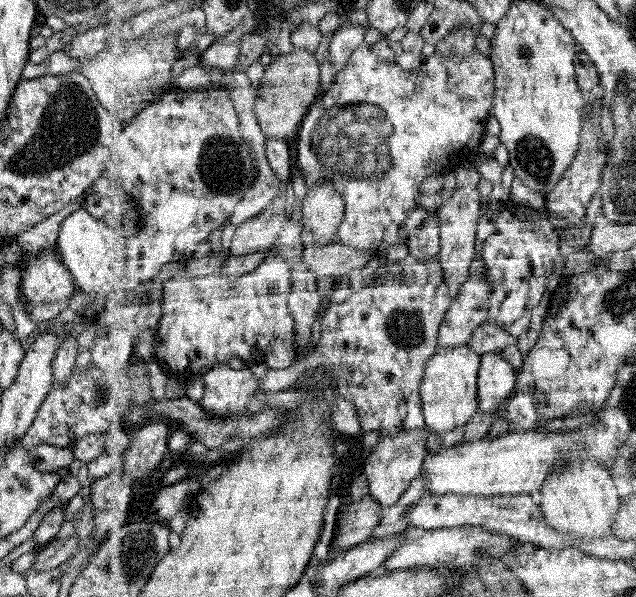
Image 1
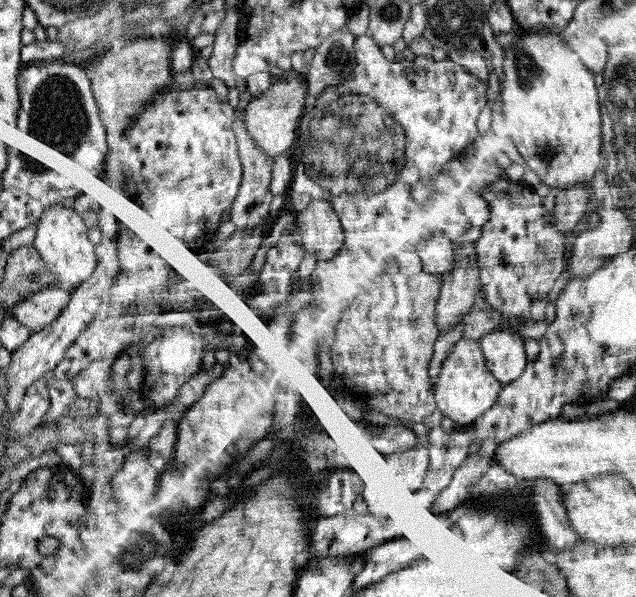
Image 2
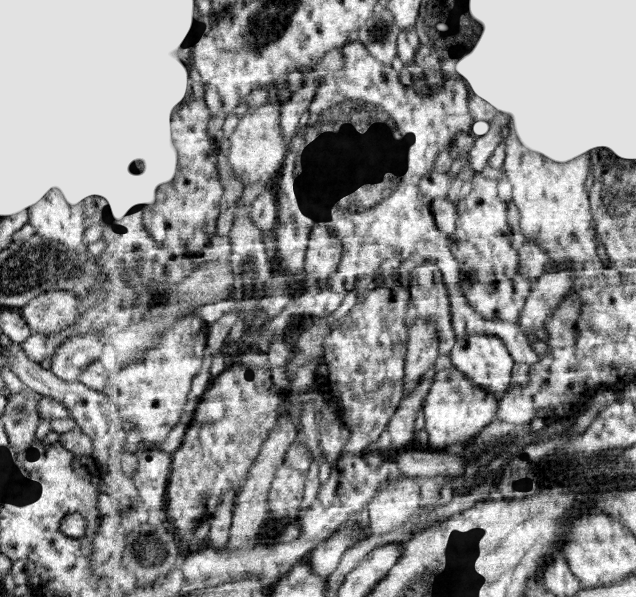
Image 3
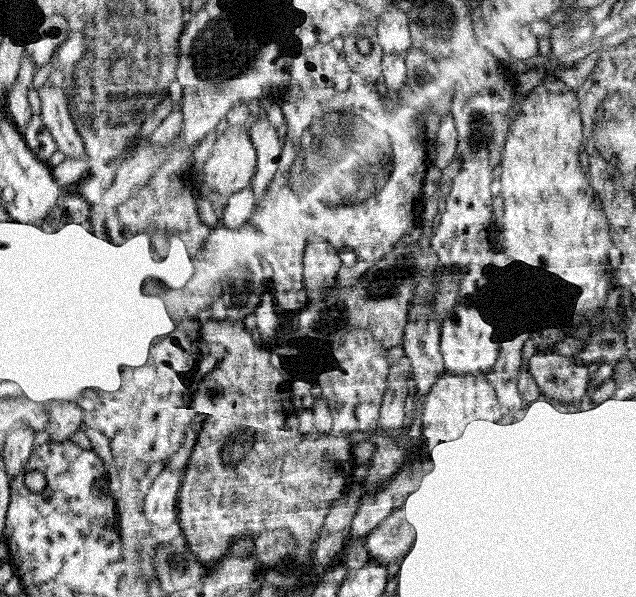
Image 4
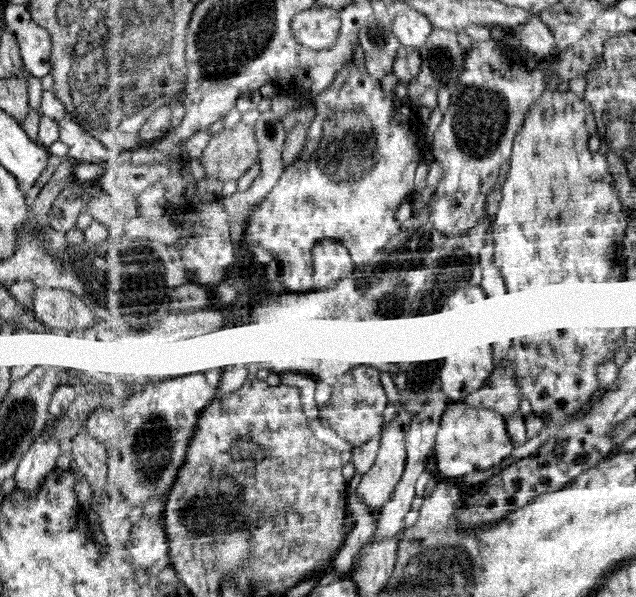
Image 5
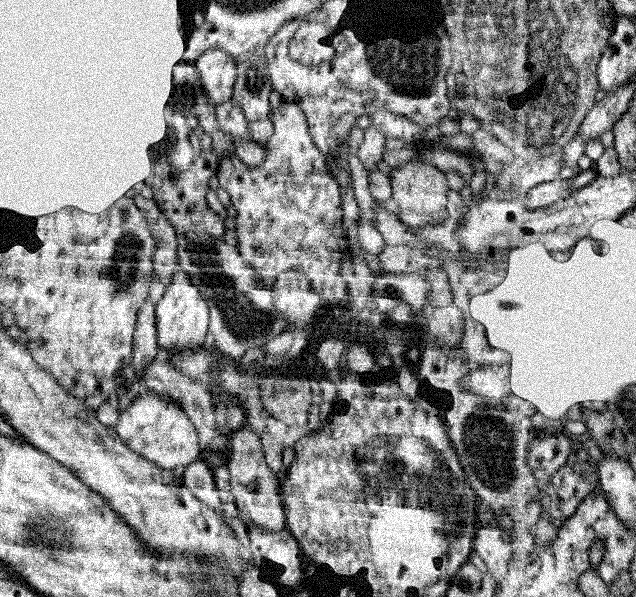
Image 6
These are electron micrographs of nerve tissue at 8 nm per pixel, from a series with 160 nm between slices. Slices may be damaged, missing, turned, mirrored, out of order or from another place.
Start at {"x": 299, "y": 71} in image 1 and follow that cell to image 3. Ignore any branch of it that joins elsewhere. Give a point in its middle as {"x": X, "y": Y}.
{"x": 258, "y": 152}

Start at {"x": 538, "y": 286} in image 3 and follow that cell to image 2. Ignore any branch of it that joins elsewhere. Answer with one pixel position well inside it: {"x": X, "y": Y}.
{"x": 592, "y": 249}

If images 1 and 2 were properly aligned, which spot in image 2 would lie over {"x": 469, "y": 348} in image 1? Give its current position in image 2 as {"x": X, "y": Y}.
{"x": 482, "y": 334}

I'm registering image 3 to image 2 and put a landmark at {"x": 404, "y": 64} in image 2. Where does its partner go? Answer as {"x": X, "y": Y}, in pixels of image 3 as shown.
{"x": 402, "y": 67}

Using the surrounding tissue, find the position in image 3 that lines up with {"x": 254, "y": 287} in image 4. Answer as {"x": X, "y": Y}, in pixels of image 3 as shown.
{"x": 260, "y": 292}

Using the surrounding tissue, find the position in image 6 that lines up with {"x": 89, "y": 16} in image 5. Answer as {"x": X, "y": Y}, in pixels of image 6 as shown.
{"x": 546, "y": 21}

